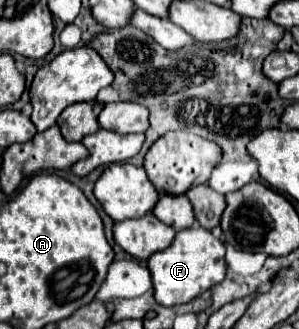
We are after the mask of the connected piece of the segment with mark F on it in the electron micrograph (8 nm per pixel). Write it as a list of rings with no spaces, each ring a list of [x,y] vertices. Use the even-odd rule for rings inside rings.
[[[190,227],[190,229],[178,231],[168,249],[158,251],[148,259],[156,301],[162,303],[164,307],[180,305],[180,303],[192,301],[202,291],[208,291],[210,287],[218,285],[226,275],[224,253],[226,253],[224,243],[202,227],[198,229]]]

